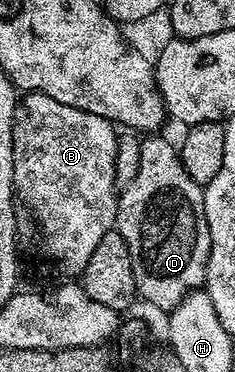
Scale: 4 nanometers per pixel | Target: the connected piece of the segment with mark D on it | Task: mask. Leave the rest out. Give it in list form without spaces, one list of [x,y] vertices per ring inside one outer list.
[[[154,133],[142,139],[140,169],[136,172],[136,178],[127,187],[121,188],[118,197],[118,222],[116,230],[120,233],[120,237],[124,237],[124,242],[128,245],[128,257],[132,257],[132,273],[136,273],[136,289],[139,296],[143,300],[146,298],[152,306],[159,307],[163,313],[169,313],[173,311],[176,305],[180,305],[180,301],[184,301],[184,297],[189,291],[199,290],[207,282],[206,270],[208,269],[208,257],[210,256],[210,234],[208,233],[208,217],[204,213],[203,184],[192,181],[192,177],[188,177],[188,173],[182,164],[179,148],[175,144],[173,147],[168,140],[161,139],[160,136],[161,134]]]

